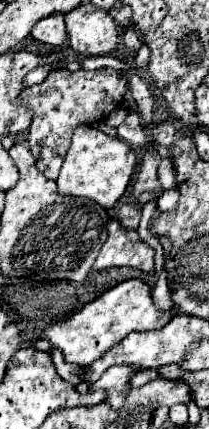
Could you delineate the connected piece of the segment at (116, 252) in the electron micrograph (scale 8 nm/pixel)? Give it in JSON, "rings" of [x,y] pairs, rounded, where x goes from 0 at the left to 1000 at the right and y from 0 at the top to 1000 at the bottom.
{"rings":[[[531,513],[512,527],[512,564],[493,569],[464,606],[445,615],[445,629],[478,632],[550,622],[656,625],[694,639],[732,634],[732,578],[703,569],[646,569],[608,559],[579,522],[560,513]]]}

